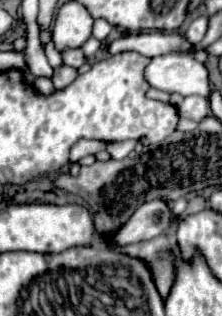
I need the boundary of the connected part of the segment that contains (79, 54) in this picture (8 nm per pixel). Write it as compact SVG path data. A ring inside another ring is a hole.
M67 49L67 51L63 51L61 57L63 57L65 65L75 67L75 69L79 69L83 63L87 63L87 57L85 57L83 49Z

